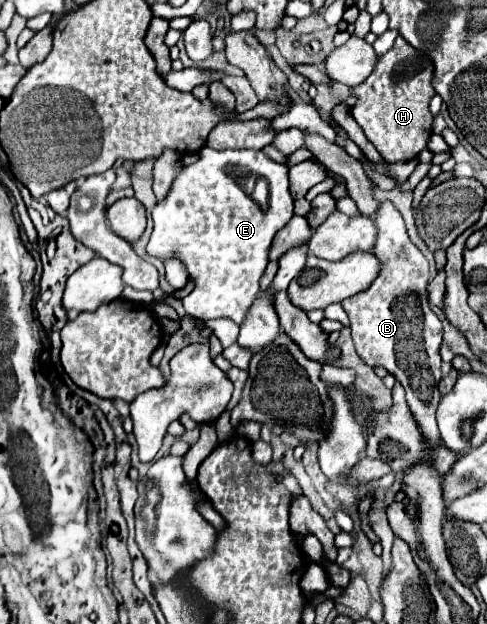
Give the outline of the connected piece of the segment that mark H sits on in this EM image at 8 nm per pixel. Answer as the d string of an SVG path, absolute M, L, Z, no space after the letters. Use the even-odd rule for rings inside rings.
M398 37L394 47L378 59L372 75L354 87L358 103L352 107L352 117L384 161L410 161L426 147L428 137L432 135L432 113L428 111L428 103L436 95L432 73L434 69L428 55L412 49L404 37Z

